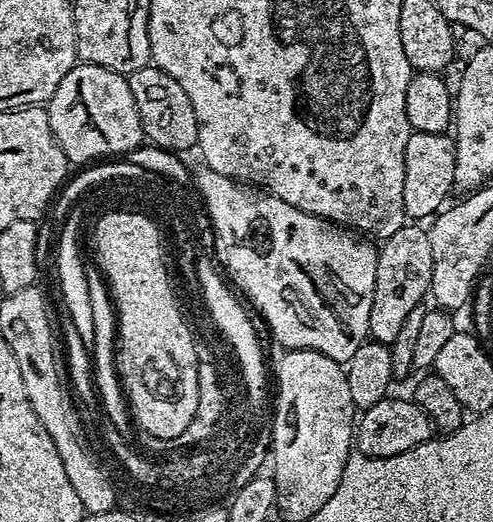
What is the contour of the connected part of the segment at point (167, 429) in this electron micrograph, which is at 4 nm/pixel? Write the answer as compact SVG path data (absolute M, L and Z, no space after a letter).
M109 210L98 215L96 219L98 219L97 229L93 232L93 240L97 243L97 257L95 257L95 260L105 277L106 285L115 305L115 319L117 321L115 336L119 341L119 376L123 381L124 391L127 393L127 403L131 409L131 416L135 424L138 424L147 435L161 440L157 442L168 442L171 439L178 438L179 434L186 430L187 426L190 426L191 420L195 416L195 410L199 403L199 374L197 373L199 363L197 348L199 344L197 340L193 341L193 332L185 325L185 320L181 317L181 308L177 305L176 298L173 297L173 284L169 281L169 268L165 265L165 248L161 245L161 234L163 236L163 232L156 219L145 216L142 212Z

